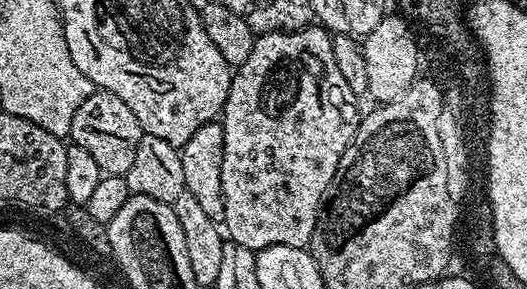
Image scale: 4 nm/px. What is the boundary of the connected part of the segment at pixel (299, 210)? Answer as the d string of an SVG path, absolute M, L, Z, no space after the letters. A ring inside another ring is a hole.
M315 23L309 25L306 29L300 31L292 31L291 33L264 33L255 36L254 46L248 59L240 66L233 70L231 79L231 87L228 91L228 99L226 104L222 106L220 114L220 122L223 127L224 145L223 145L223 170L220 171L220 181L223 184L223 201L224 201L224 233L231 242L239 249L260 250L264 247L276 247L283 245L284 247L300 247L307 248L314 234L314 229L320 223L320 214L322 211L322 202L330 188L332 179L336 175L336 167L340 163L340 159L344 155L344 151L352 143L352 139L356 135L358 129L352 129L350 125L342 123L342 119L338 117L338 113L334 113L334 105L340 103L340 99L344 97L344 89L352 91L352 87L348 87L348 83L344 79L344 75L340 75L340 71L336 67L336 58L332 56L332 34L322 25ZM304 85L304 107L264 107L266 105L266 91L282 93L286 95L288 105L296 105L294 101L300 99L300 87Z

